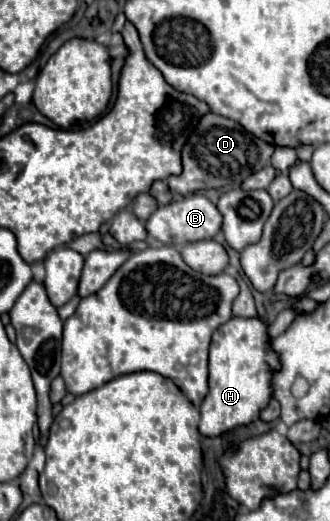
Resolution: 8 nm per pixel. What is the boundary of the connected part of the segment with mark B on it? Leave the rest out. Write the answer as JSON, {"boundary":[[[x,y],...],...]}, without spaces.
{"boundary":[[[190,194],[190,196],[182,198],[182,200],[176,200],[176,202],[170,202],[166,206],[160,206],[146,220],[148,234],[154,240],[162,242],[162,244],[184,244],[184,242],[214,238],[220,228],[222,228],[222,214],[220,214],[220,210],[202,194]]]}

